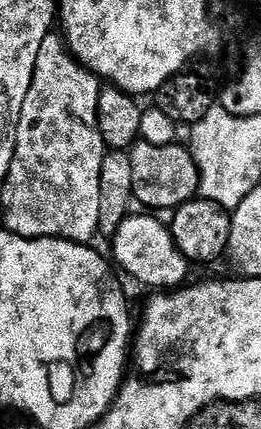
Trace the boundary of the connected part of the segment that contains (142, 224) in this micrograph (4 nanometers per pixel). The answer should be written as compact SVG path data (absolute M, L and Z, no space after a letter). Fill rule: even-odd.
M134 215L127 216L124 221L119 225L112 240L114 246L114 261L113 264L123 269L130 277L135 277L142 285L147 285L150 291L173 291L187 280L186 276L189 275L192 269L192 263L189 259L178 250L174 242L174 236L171 235L169 228L165 224L162 225L157 221L157 216L146 215L150 217L134 217Z

